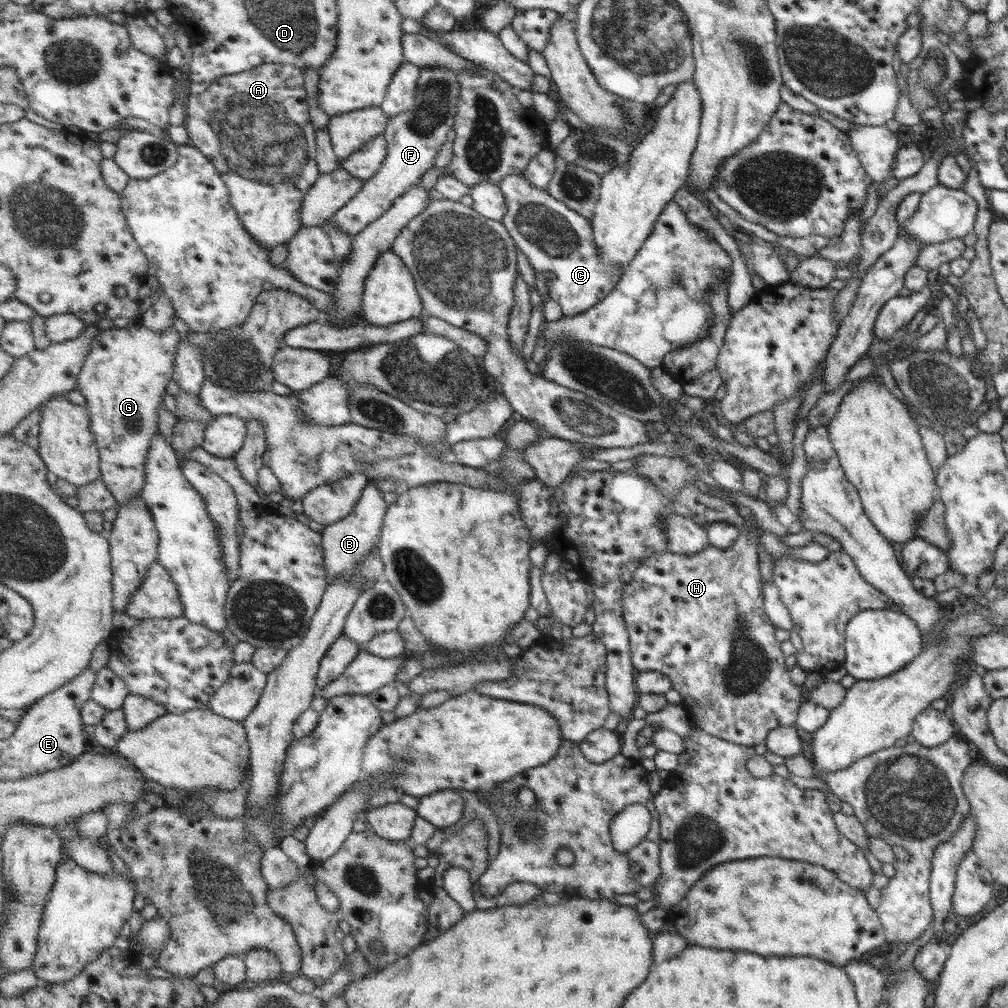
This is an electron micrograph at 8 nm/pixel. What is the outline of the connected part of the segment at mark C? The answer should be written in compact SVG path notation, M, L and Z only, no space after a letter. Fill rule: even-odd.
M523 175L506 177L500 187L508 204L502 221L532 268L547 276L545 283L549 288L549 298L561 306L563 316L577 316L612 293L625 268L610 264L600 255L591 220L548 191L535 188Z

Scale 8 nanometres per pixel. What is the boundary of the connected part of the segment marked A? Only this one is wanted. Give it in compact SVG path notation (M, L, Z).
M267 63L244 73L225 75L216 78L213 84L204 93L195 95L188 93L185 99L184 109L184 124L190 137L189 145L195 146L197 149L201 150L207 158L212 160L213 165L215 165L217 171L220 172L223 180L225 180L225 185L229 187L230 202L236 208L245 228L249 230L249 233L251 233L265 249L271 250L273 247L277 247L277 245L287 245L287 243L299 233L301 227L303 227L301 209L305 195L313 185L316 185L321 174L316 160L316 154L318 153L316 140L317 129L313 125L312 115L309 110L308 90L304 70L292 64Z

